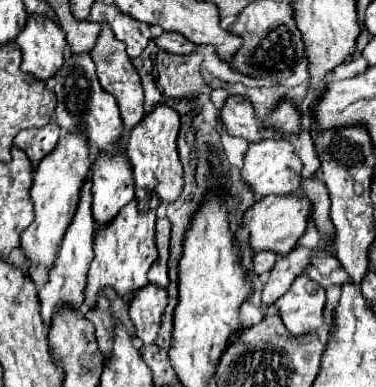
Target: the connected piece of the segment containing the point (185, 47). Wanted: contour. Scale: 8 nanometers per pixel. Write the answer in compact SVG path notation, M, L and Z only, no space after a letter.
M161 33L153 41L159 49L163 49L167 53L177 53L177 55L187 55L187 53L193 53L197 49L193 43L185 41L185 37L177 35L177 33Z

